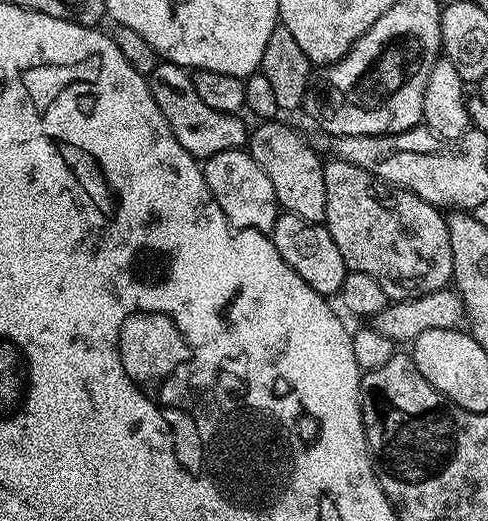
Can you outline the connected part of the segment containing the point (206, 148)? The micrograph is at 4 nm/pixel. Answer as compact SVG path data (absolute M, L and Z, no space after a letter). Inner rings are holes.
M157 62L146 79L150 94L154 94L154 102L158 102L158 110L162 110L162 118L166 118L174 138L178 138L191 156L207 158L220 154L222 150L244 148L247 145L249 125L244 125L239 115L222 114L222 110L206 106L206 102L198 98L198 90L194 90L192 77L185 69L176 64Z

